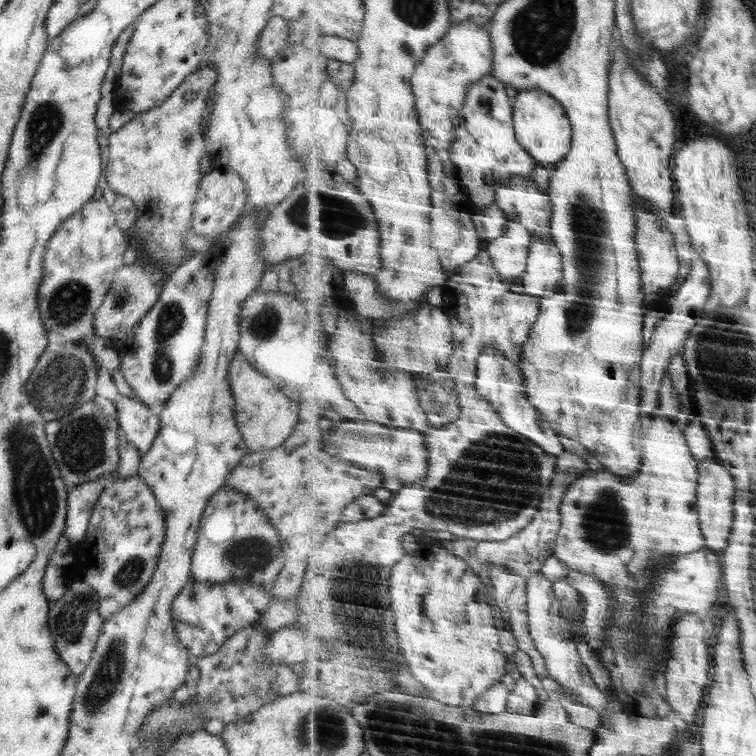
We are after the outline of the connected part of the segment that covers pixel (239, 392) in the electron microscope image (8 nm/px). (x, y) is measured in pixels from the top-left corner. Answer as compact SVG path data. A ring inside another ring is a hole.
M236 353L229 364L229 383L235 400L235 419L249 451L262 452L285 445L299 422L298 403L287 397L242 355Z

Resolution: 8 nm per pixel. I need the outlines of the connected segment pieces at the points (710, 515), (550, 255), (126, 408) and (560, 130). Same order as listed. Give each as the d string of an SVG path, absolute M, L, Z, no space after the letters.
M704 462L700 464L700 512L702 512L702 528L706 532L708 548L716 552L724 552L730 544L730 536L734 530L734 496L736 496L736 478L718 462Z
M533 233L527 271L522 274L525 292L539 297L552 296L564 290L565 262L556 243Z
M120 397L115 400L119 412L117 423L121 436L144 454L158 434L161 417L136 398Z
M541 88L522 90L515 100L515 127L522 146L540 164L557 166L573 151L573 125L566 107Z

